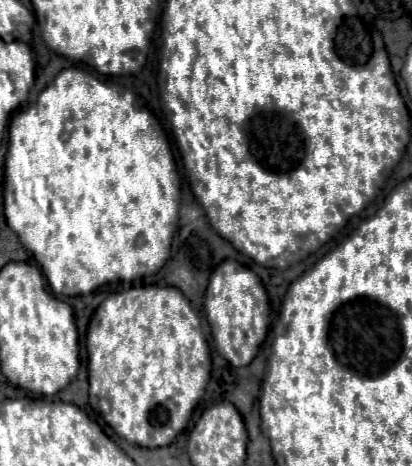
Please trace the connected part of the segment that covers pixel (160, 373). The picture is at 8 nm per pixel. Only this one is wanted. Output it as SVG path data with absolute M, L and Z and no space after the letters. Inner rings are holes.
M133 286L111 293L96 308L86 334L89 399L106 424L130 444L142 448L168 446L186 428L210 378L210 348L199 317L190 300L174 286Z

